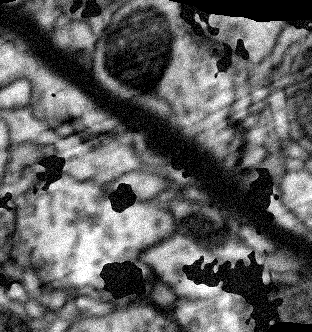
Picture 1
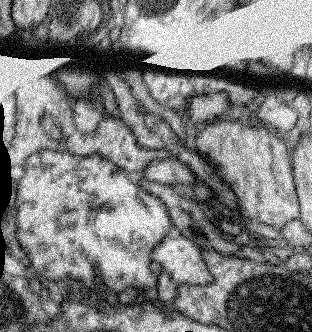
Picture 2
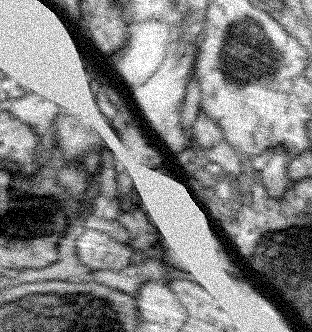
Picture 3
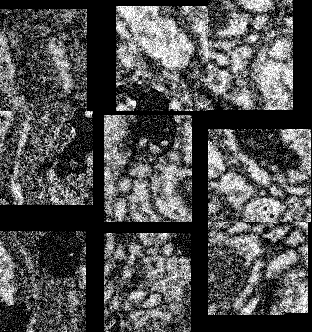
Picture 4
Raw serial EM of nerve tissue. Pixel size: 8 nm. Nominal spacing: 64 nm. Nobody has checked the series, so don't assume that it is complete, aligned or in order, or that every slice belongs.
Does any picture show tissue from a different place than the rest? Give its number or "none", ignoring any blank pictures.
4

